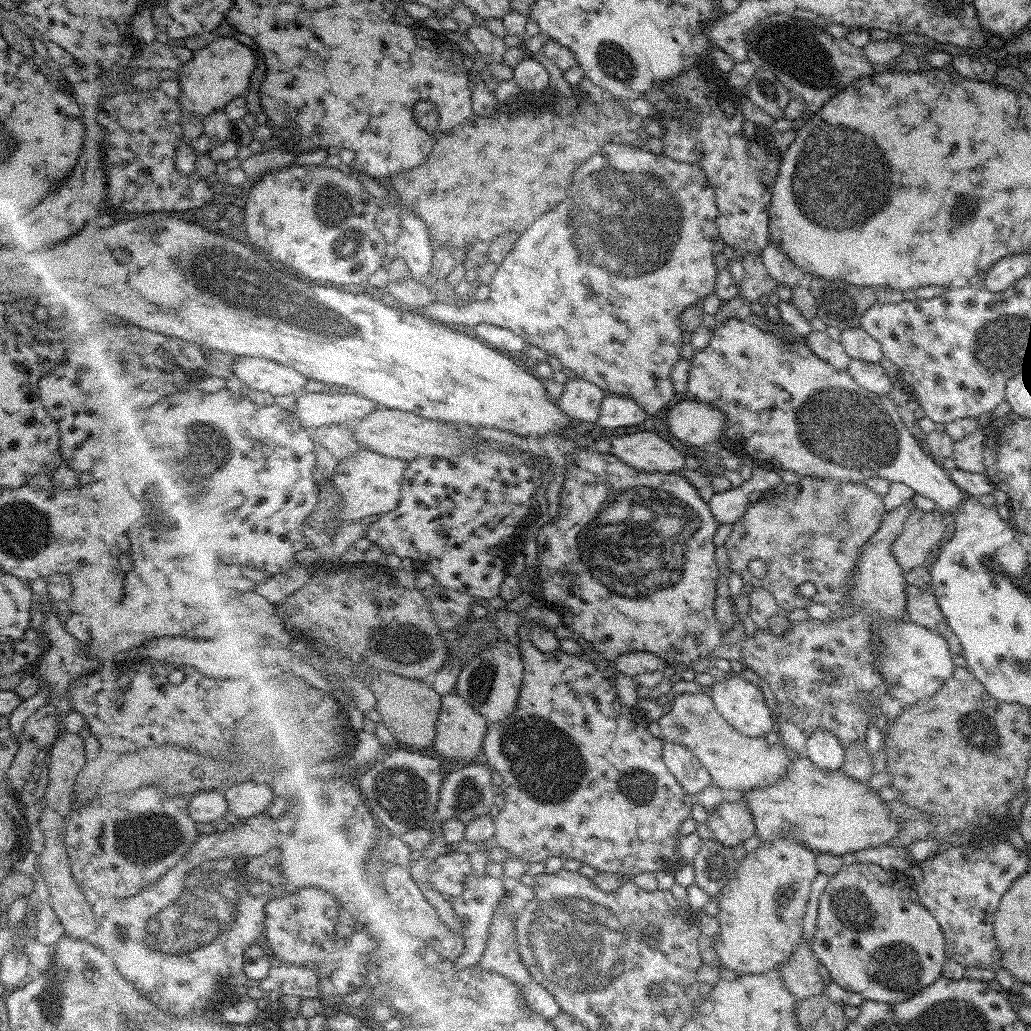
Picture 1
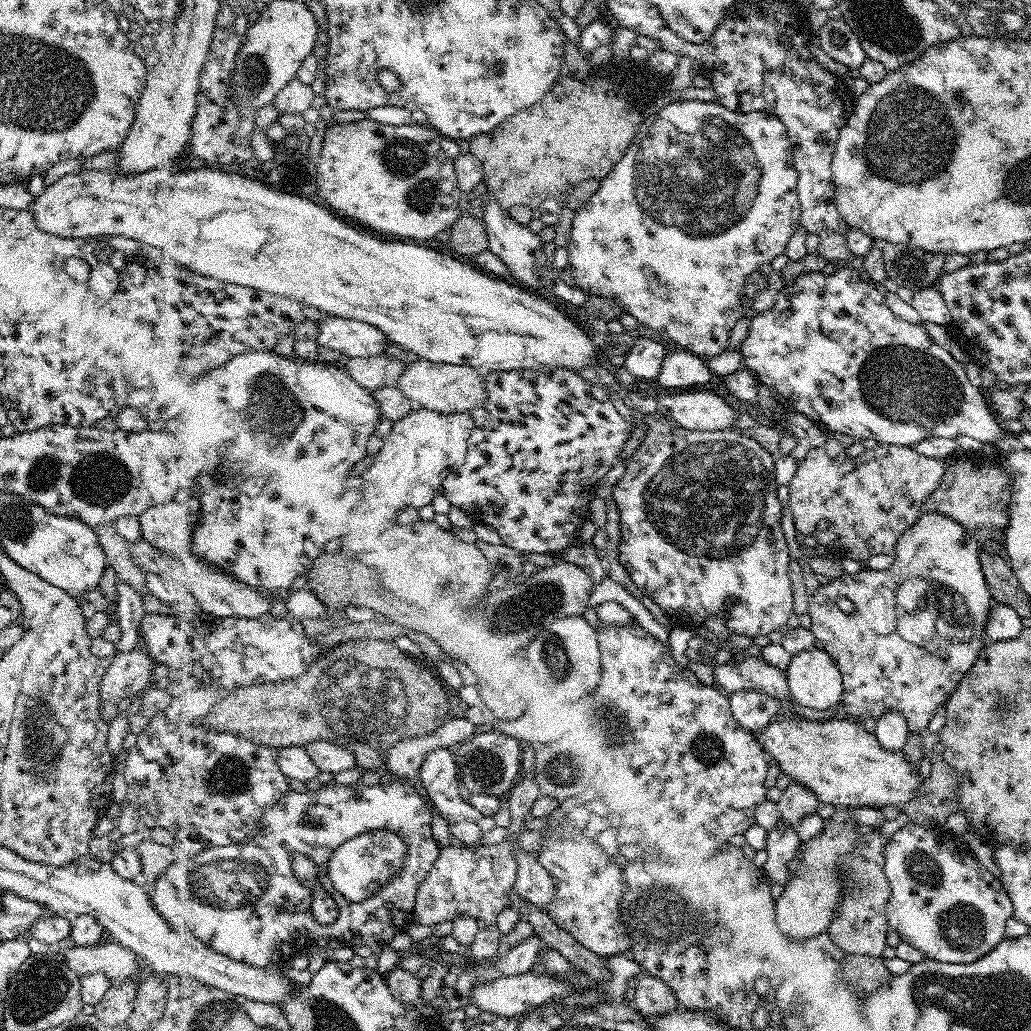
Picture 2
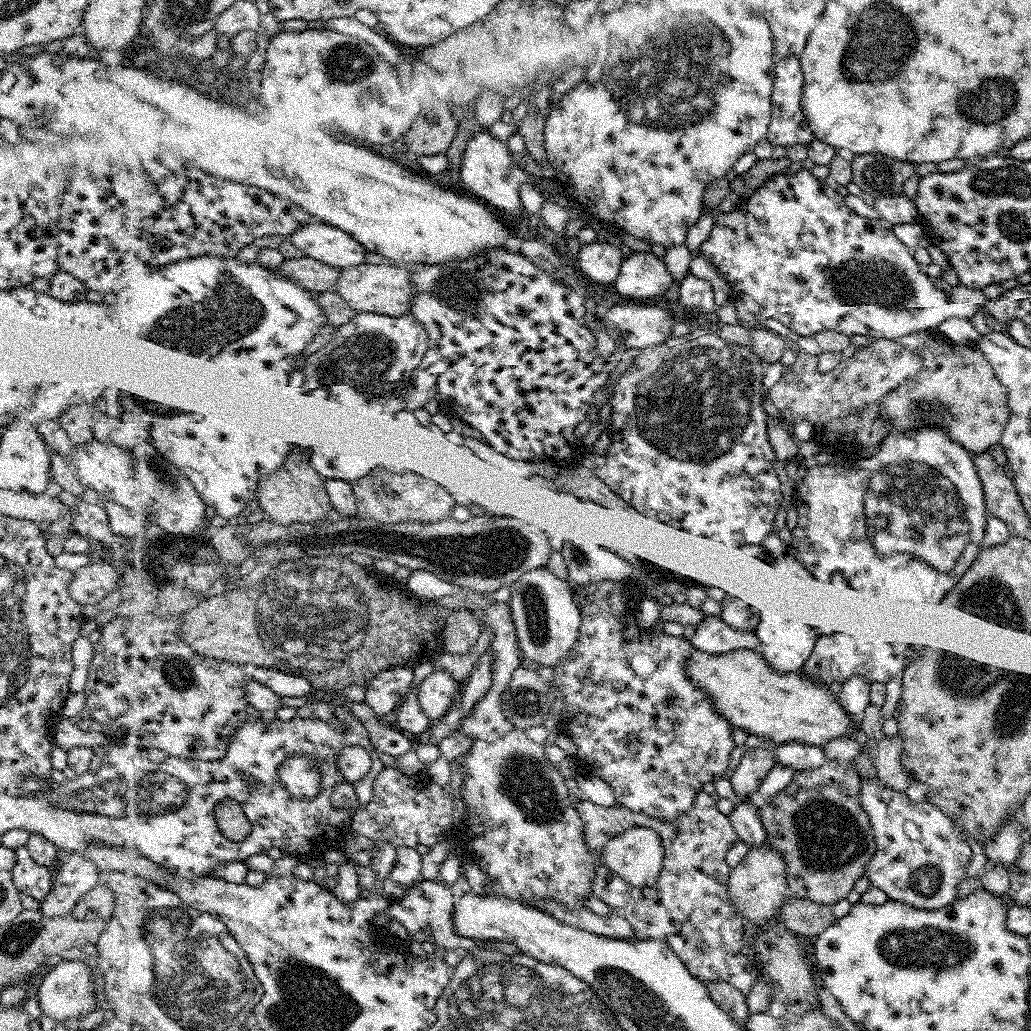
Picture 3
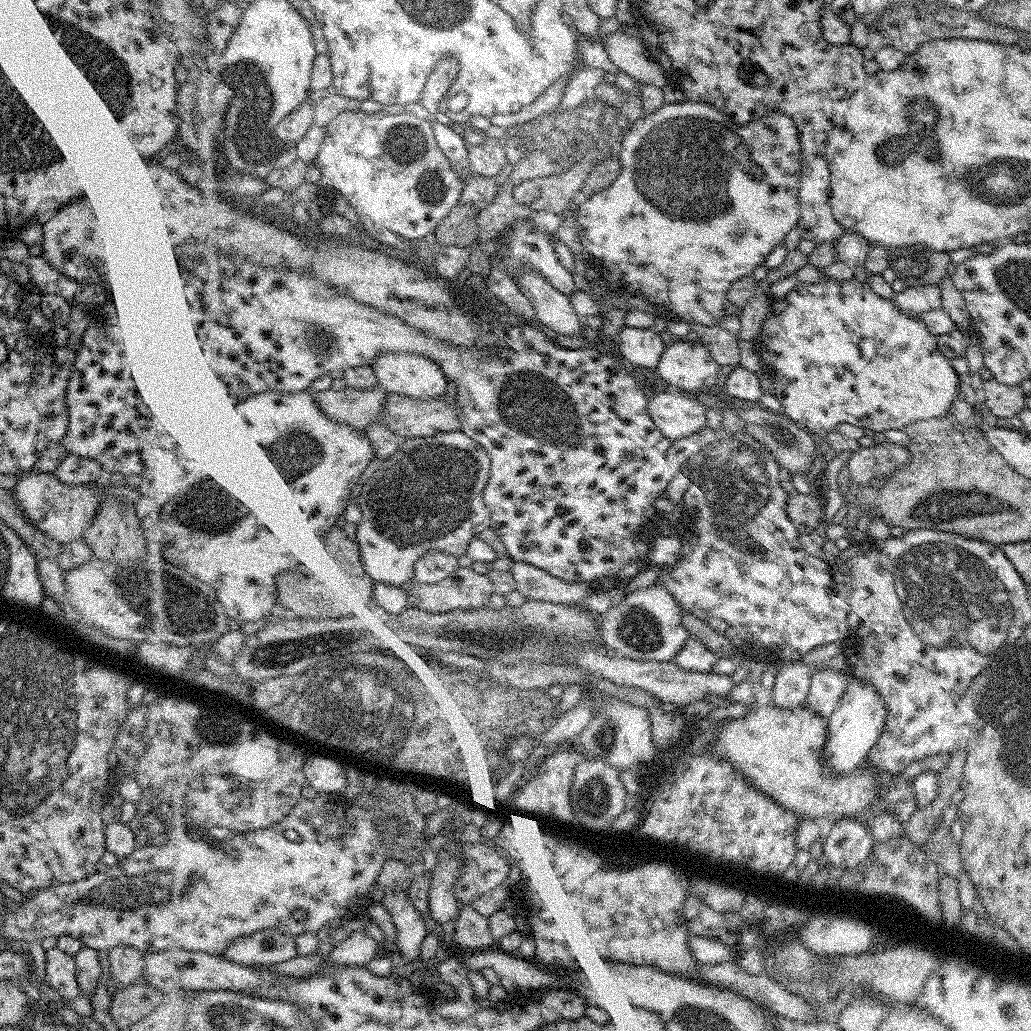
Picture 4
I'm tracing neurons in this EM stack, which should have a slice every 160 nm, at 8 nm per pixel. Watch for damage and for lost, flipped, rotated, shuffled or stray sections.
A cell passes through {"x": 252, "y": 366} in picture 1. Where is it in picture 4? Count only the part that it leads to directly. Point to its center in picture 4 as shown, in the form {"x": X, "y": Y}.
{"x": 420, "y": 378}

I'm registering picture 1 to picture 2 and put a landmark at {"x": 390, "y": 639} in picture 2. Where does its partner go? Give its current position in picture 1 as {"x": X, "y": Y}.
{"x": 303, "y": 669}

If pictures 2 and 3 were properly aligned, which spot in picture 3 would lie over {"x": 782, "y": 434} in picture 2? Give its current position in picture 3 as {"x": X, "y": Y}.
{"x": 776, "y": 333}

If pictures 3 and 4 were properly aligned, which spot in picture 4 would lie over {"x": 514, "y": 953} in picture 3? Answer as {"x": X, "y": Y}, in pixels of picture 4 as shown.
{"x": 579, "y": 1013}

